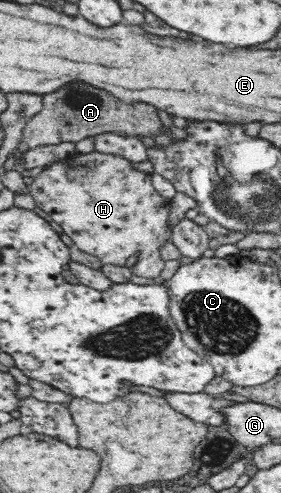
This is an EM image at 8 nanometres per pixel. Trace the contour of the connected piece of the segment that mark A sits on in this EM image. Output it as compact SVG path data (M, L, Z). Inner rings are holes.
M70 82L70 86L62 86L58 92L44 94L42 97L42 110L36 112L23 130L22 140L16 152L24 152L36 146L56 145L64 142L74 142L87 136L100 133L122 132L127 135L143 134L152 136L158 134L162 124L156 114L156 108L144 102L138 104L124 104L112 94L104 90L96 90L92 84L86 82Z

